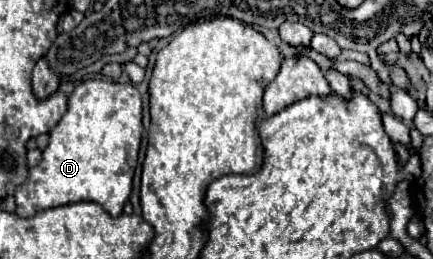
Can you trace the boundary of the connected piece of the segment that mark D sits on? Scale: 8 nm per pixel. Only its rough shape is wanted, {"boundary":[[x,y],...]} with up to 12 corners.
{"boundary":[[84,81],[16,189],[16,215],[118,217],[142,141],[132,83]]}

